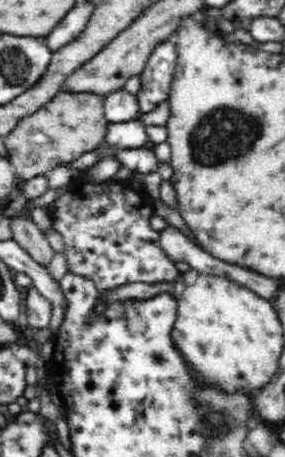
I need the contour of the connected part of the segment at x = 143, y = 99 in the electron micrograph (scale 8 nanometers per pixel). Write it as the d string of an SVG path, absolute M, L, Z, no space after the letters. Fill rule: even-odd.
M165 40L154 47L139 75L140 91L135 97L141 113L152 111L169 100L176 61L174 41Z

